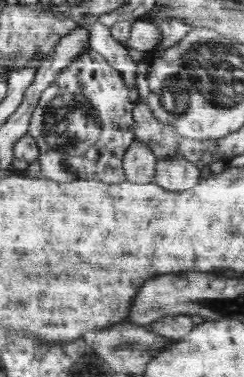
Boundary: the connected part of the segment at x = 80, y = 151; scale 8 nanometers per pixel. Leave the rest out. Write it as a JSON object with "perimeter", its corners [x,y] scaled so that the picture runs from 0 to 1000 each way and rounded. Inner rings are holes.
{"perimeter":[[[381,130],[348,135],[262,180],[164,257],[115,350],[160,395],[176,472],[275,485],[320,472],[439,488],[520,477],[504,416],[549,371],[549,313],[533,233],[496,188]]]}

